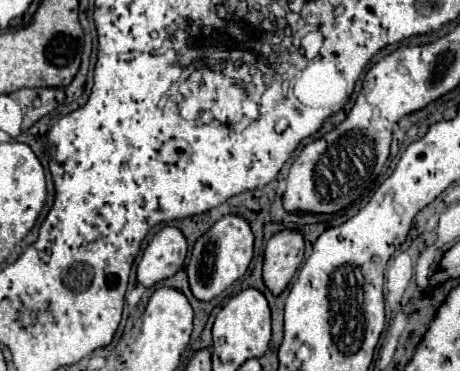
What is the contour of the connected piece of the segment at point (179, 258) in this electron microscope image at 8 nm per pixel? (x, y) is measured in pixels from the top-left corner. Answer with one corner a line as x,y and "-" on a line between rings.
164,226
154,234
136,266
138,284
150,288
174,276
182,268
186,252
188,246
182,232
174,226

